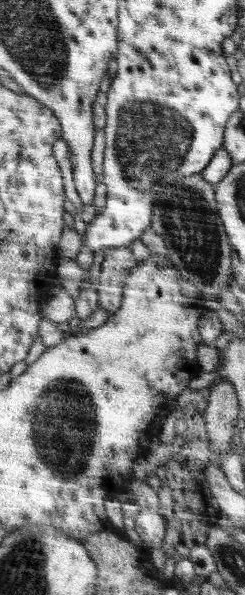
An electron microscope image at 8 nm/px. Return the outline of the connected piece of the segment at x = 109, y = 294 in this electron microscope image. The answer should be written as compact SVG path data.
M129 246L104 249L104 261L101 263L99 277L98 307L108 314L118 312L125 297L126 278L139 261Z

